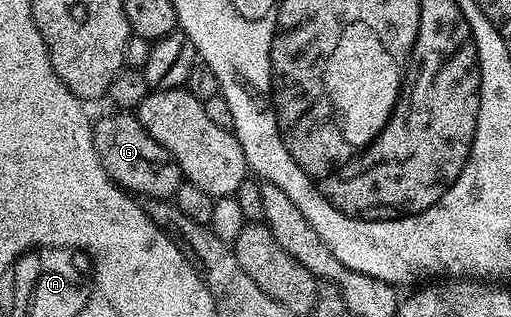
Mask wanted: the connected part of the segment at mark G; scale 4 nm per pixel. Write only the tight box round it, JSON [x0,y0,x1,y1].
[92,113,182,200]

